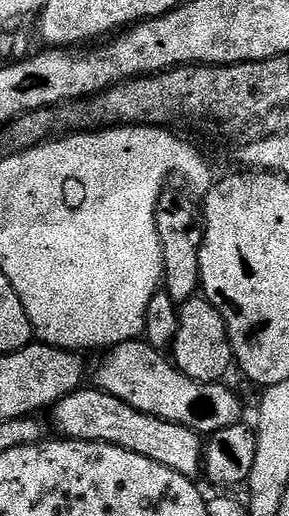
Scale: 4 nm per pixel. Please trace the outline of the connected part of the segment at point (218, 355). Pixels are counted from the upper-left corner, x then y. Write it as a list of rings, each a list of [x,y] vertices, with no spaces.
[[[202,295],[179,304],[179,329],[173,351],[175,367],[189,378],[202,384],[218,384],[228,379],[227,371],[233,368],[235,355],[227,333],[227,319]]]

